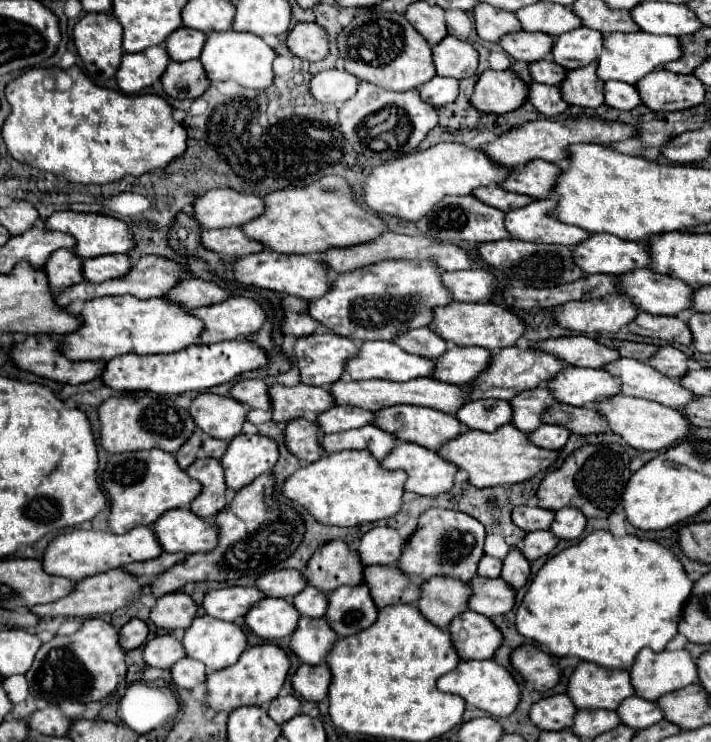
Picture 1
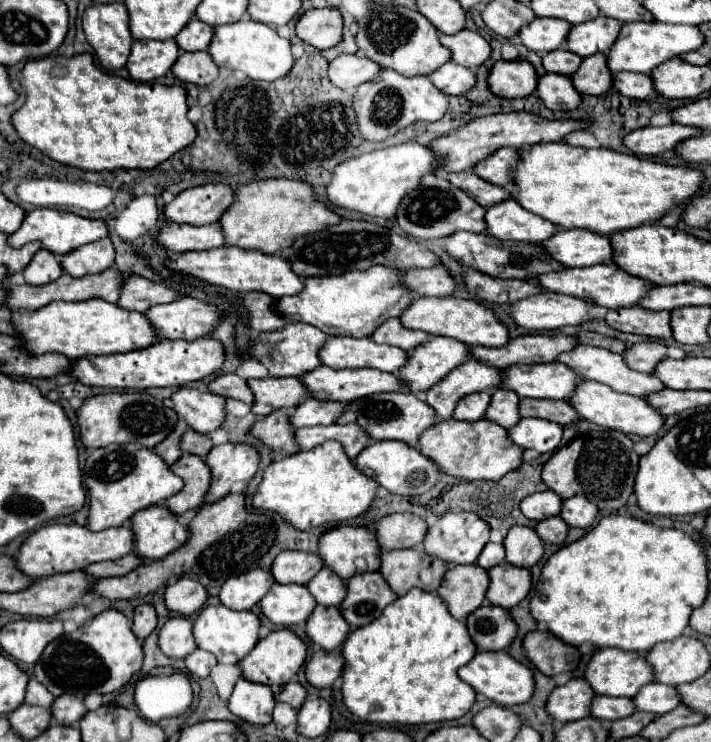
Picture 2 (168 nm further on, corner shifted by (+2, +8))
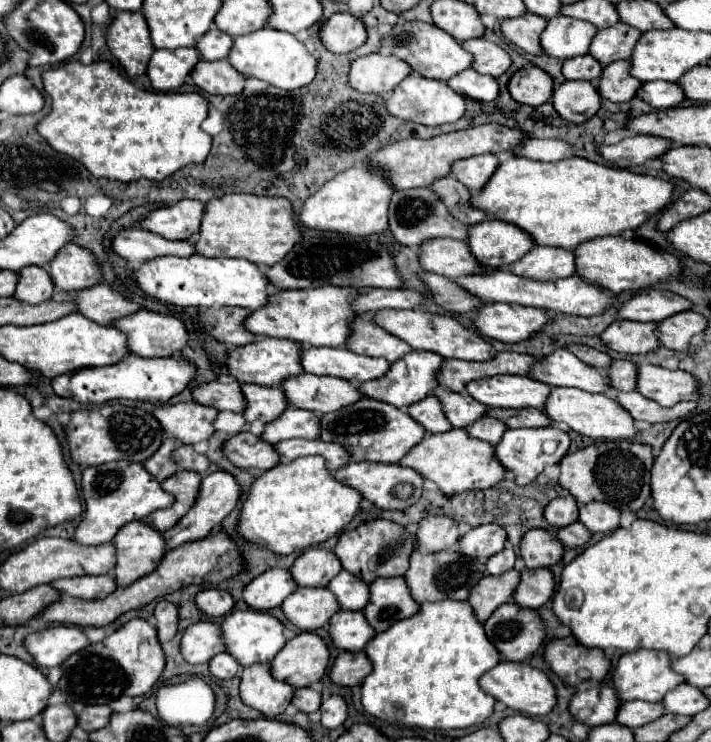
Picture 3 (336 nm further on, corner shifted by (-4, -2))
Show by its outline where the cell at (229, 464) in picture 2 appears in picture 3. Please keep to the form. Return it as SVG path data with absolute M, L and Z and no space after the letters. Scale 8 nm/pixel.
M221 470L209 472L209 474L203 478L203 482L201 482L197 500L195 500L195 504L191 506L191 510L189 510L171 530L167 530L167 532L163 534L165 544L167 544L167 550L173 550L173 548L179 548L181 544L197 542L197 540L205 538L205 536L207 536L215 526L219 526L221 520L235 508L235 504L237 504L237 500L239 500L239 494L241 494L239 484L237 484L237 480L235 480L231 474L221 472Z

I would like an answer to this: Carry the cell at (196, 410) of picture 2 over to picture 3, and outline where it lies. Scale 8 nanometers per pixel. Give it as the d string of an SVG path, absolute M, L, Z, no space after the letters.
M197 402L159 406L153 410L153 416L159 420L161 428L171 434L181 444L195 444L207 440L215 428L213 420L217 410L201 406Z

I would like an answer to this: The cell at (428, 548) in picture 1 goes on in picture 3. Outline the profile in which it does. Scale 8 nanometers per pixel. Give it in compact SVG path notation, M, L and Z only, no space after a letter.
M483 524L469 530L459 540L459 550L475 558L489 558L505 548L507 532L497 524Z

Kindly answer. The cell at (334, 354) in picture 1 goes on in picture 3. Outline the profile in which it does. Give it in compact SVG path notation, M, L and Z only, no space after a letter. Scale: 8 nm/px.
M259 338L247 346L233 346L227 350L227 372L243 382L275 386L293 374L301 374L301 364L297 364L297 354L301 354L301 346L295 342L275 340L275 338Z

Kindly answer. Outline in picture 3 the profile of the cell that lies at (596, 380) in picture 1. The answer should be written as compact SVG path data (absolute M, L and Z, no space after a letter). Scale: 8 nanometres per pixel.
M491 376L465 386L467 394L487 408L541 408L549 386L525 376Z

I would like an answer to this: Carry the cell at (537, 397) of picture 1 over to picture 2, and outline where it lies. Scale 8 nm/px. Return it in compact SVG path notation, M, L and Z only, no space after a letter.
M497 388L493 392L493 398L491 398L491 404L487 408L487 416L489 420L501 424L503 428L513 428L519 420L521 420L521 414L519 414L519 394L507 390L507 388Z

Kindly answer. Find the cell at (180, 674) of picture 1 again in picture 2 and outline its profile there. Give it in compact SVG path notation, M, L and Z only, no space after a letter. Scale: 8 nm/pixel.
M199 648L185 658L185 668L193 678L207 678L215 664L217 664L215 656L211 656L211 652L205 652Z

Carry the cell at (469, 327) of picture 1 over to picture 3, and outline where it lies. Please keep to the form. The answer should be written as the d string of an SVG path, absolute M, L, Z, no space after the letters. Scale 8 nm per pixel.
M377 310L371 316L371 322L383 328L385 332L397 336L399 340L407 342L413 350L435 352L443 358L459 358L459 360L489 360L491 358L491 344L483 340L475 330L463 328L457 320L439 314L427 314L421 310Z

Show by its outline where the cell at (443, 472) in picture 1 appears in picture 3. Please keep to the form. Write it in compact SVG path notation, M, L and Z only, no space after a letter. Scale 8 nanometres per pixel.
M349 462L347 466L339 468L335 472L335 478L357 490L365 500L375 504L383 510L405 510L411 504L415 504L423 492L423 478L409 468L403 468L399 464L377 464L377 462Z

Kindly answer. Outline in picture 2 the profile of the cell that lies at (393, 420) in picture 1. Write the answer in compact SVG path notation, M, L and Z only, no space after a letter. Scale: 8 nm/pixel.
M393 392L367 396L363 400L345 404L345 412L337 422L339 424L357 422L375 440L403 440L411 446L417 446L419 436L437 422L437 412L427 402L417 398L413 392Z

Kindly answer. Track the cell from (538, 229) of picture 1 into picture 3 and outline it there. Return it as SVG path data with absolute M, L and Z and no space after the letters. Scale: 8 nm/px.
M489 220L469 226L467 246L469 246L473 258L481 266L489 266L489 268L505 268L505 266L517 262L519 258L523 258L527 254L527 250L533 248L529 238L525 238L525 234L521 234L521 230L517 230L517 226L505 226L505 222L489 222Z

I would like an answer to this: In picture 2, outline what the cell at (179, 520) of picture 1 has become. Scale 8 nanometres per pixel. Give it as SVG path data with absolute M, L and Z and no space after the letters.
M165 504L137 512L131 518L131 524L137 538L135 554L145 556L147 560L165 558L181 548L191 536L189 528L181 524Z

